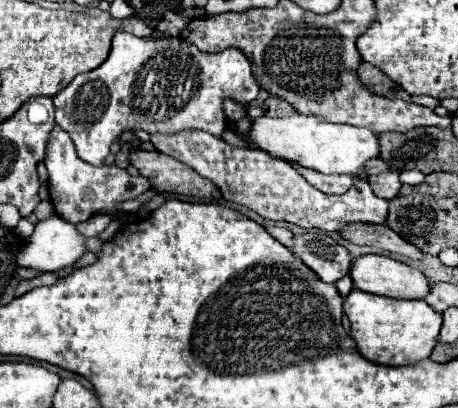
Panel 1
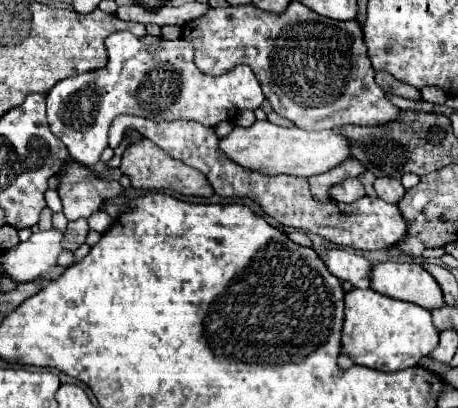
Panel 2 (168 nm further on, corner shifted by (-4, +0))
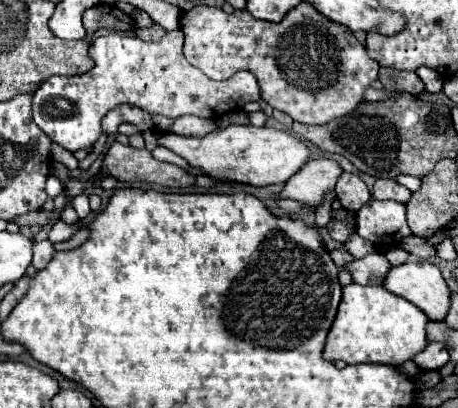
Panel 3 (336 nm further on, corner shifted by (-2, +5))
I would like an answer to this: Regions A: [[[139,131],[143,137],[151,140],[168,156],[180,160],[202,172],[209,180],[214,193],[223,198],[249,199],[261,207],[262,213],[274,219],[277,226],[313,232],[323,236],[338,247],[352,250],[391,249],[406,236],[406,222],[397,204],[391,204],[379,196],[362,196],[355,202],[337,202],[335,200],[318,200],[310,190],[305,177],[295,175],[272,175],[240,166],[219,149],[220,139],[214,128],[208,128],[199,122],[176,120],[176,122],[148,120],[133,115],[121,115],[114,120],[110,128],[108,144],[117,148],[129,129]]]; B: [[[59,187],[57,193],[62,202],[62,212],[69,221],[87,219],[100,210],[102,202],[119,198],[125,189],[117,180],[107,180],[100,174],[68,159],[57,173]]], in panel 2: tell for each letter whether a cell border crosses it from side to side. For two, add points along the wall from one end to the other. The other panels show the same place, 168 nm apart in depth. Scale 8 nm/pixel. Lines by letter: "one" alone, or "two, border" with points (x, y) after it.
A: one
B: one

